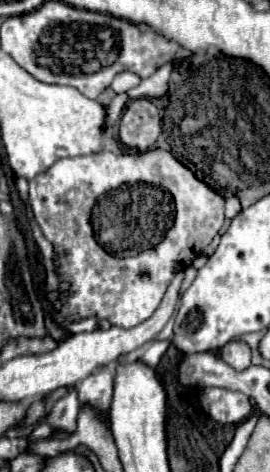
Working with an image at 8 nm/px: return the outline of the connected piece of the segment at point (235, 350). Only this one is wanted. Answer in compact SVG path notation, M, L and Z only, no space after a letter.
M229 341L221 349L221 359L235 369L235 365L240 368L248 368L251 365L251 349L243 341Z

